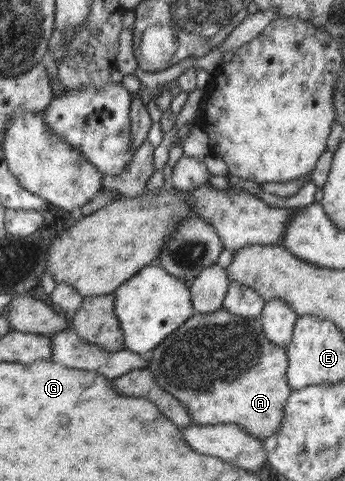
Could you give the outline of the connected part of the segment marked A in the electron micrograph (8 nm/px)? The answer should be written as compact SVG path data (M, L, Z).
M223 307L212 313L192 314L188 321L154 348L147 365L156 383L184 404L194 423L238 424L245 432L261 440L272 437L282 423L287 399L293 391L288 385L287 367L287 351L272 344L258 318L235 316Z

